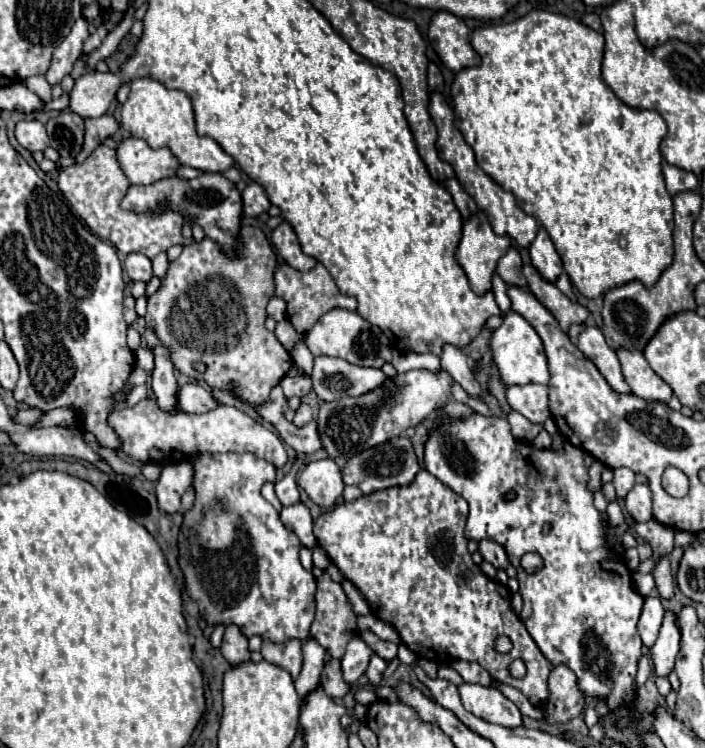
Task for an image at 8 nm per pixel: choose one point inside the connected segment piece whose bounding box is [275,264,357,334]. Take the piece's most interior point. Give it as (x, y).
(309, 295)

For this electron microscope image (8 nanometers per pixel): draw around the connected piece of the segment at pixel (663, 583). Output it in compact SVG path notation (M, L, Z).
M663 556L659 560L657 568L653 570L653 578L655 578L661 598L665 598L665 600L673 598L673 578L671 578L671 570L669 570L669 556Z

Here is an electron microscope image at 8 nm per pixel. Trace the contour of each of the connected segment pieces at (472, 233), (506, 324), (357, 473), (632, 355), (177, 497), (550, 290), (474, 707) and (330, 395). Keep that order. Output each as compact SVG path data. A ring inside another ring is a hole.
M477 214L477 216L471 216L465 224L463 224L463 238L459 242L459 248L455 252L455 258L457 262L461 264L461 268L465 270L467 274L467 280L473 288L475 294L483 296L487 292L493 290L493 284L491 284L491 278L495 274L495 268L497 268L497 260L507 254L507 250L511 248L511 238L509 236L499 236L493 232L489 220L485 214Z
M509 312L505 316L503 324L493 332L491 352L493 352L493 364L497 366L499 378L505 386L547 384L549 382L549 370L547 370L547 358L545 358L543 342L537 336L535 328L517 312Z
M397 436L397 438L389 438L385 444L379 444L371 450L363 450L351 456L343 468L343 482L359 486L363 494L371 494L391 486L407 486L413 482L417 472L419 472L419 464L411 440L405 436Z
M615 350L619 362L621 362L621 372L625 382L631 388L631 394L649 400L649 402L669 402L673 390L671 386L653 372L645 356L637 350Z
M189 462L163 466L163 472L157 482L157 506L167 514L175 514L181 506L183 492L193 482L193 468Z
M523 266L523 276L527 278L529 290L557 318L563 332L567 332L571 324L583 324L587 320L589 310L577 302L571 302L567 296L563 296L559 288L543 280L533 266Z
M463 682L461 686L457 686L457 690L463 706L471 714L507 728L515 728L521 724L519 708L511 700L507 700L497 688Z
M315 356L309 378L313 382L313 392L325 402L345 396L361 396L379 388L387 380L387 376L377 368L361 368L343 358L327 356Z

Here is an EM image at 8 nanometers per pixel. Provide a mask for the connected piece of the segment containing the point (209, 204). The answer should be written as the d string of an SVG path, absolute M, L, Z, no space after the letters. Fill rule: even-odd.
M203 172L195 180L181 180L177 176L171 176L153 182L149 186L129 186L127 194L121 198L121 206L137 214L145 214L145 212L159 214L163 212L163 208L169 206L169 210L181 214L185 220L199 224L205 236L211 238L213 242L219 242L219 246L223 246L227 254L231 254L231 250L235 248L235 234L239 234L241 216L243 216L243 200L237 186L231 180L227 180L223 174L213 174L213 172Z

